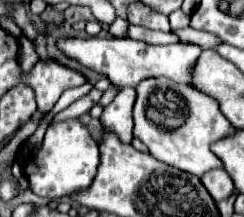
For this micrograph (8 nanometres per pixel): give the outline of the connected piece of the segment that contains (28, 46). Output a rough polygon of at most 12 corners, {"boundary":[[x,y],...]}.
{"boundary":[[19,37],[19,65],[23,73],[39,61],[33,43]]}

